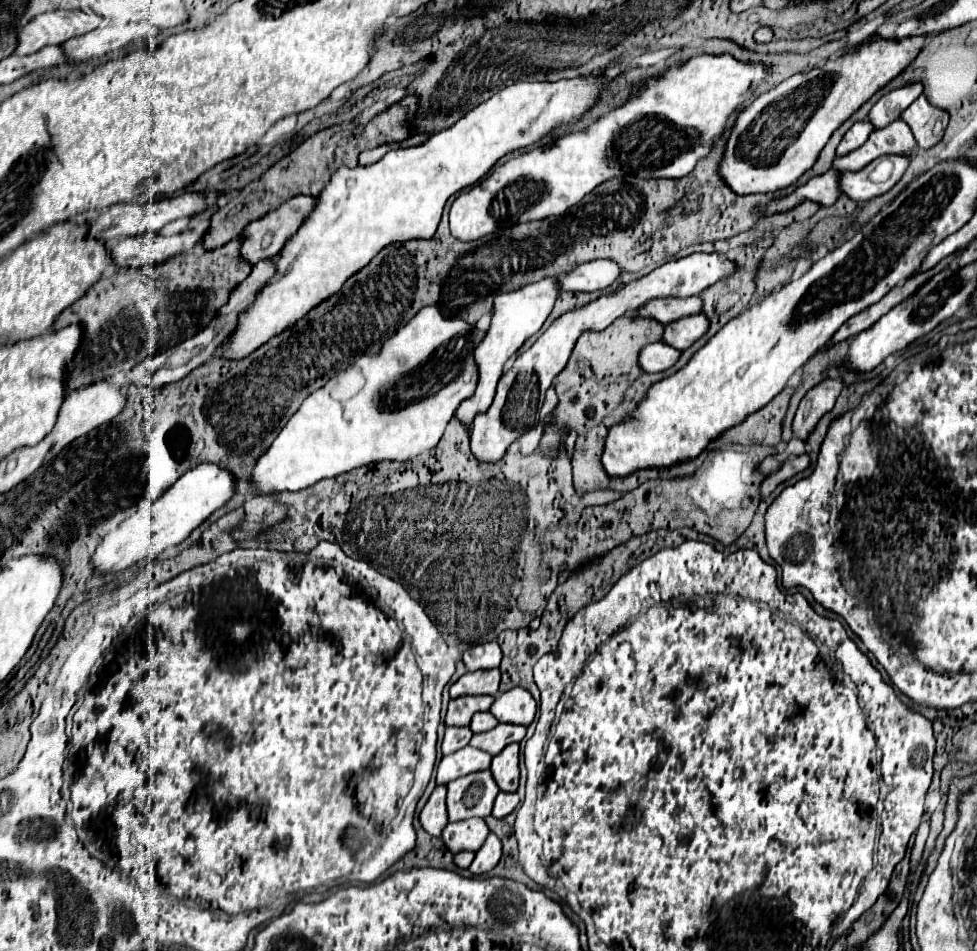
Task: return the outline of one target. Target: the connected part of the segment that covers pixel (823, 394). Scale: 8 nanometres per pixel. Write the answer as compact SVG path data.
M828 375L802 397L794 417L794 431L800 435L800 439L804 439L818 423L818 419L834 407L834 401L840 395L840 391L842 379Z

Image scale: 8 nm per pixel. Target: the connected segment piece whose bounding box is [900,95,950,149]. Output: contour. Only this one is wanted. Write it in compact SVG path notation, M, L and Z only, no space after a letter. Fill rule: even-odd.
M920 95L900 117L910 125L916 143L922 149L930 149L932 145L936 145L950 121L950 113L934 109L934 105L924 95Z

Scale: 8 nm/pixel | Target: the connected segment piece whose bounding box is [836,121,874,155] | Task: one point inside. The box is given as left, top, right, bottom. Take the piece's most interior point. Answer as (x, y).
(855, 136)

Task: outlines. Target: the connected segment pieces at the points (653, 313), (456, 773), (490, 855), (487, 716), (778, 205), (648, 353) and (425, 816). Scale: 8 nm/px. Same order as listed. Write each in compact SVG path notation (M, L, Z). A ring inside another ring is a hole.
M700 295L680 299L680 297L662 297L662 299L652 299L644 307L638 309L640 317L652 317L660 323L672 323L688 315L698 315L700 313Z
M466 745L464 749L442 757L442 761L438 765L436 781L448 783L448 781L454 781L462 775L474 773L474 771L480 771L480 769L488 769L490 761L492 761L490 753L484 753L480 749L472 749L470 745Z
M490 833L486 843L476 851L476 857L468 867L468 871L474 875L484 875L498 865L500 857L502 857L502 843L494 833Z
M482 711L482 713L476 713L470 721L470 729L474 733L482 733L482 731L488 731L488 729L494 729L498 725L498 721L492 717L490 711Z
M830 169L824 175L812 177L806 185L798 187L792 195L784 197L784 199L776 199L770 205L764 207L764 213L780 213L780 211L788 211L792 207L796 207L800 201L804 199L812 199L820 205L832 205L836 203L836 199L840 197L840 189L838 189L838 181L840 181L840 171Z
M660 341L644 347L644 351L640 353L640 367L646 373L660 373L670 369L678 359L680 359L680 351Z
M436 785L434 793L430 795L430 799L424 805L422 815L420 815L422 827L434 837L438 837L442 833L442 829L448 825L448 811L444 805L444 797L446 797L446 785Z

